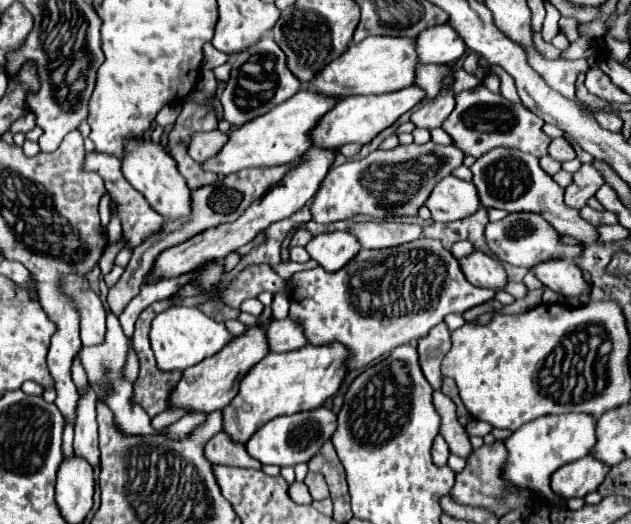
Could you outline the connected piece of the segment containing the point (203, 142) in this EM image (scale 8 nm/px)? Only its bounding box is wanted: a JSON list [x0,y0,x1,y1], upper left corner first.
[189,131,225,163]

